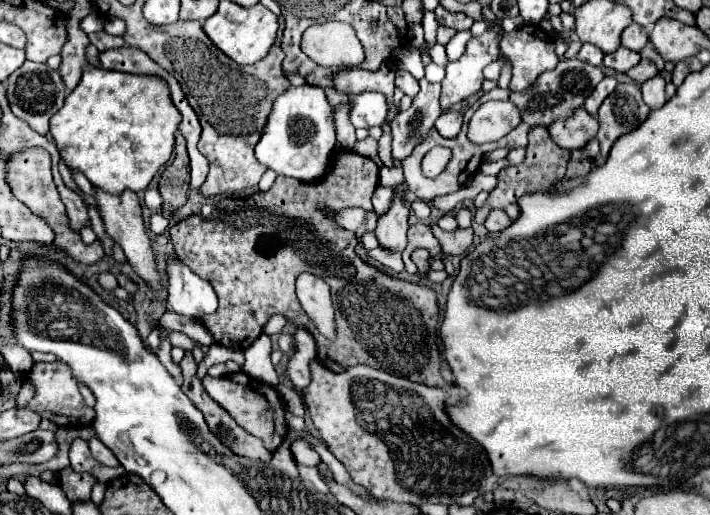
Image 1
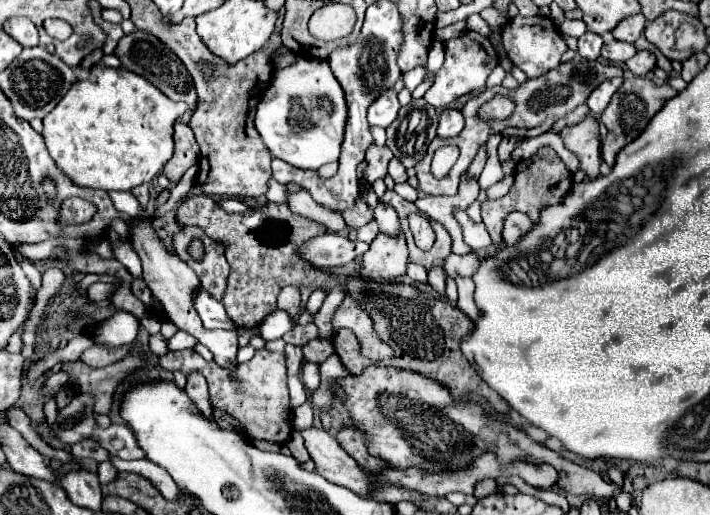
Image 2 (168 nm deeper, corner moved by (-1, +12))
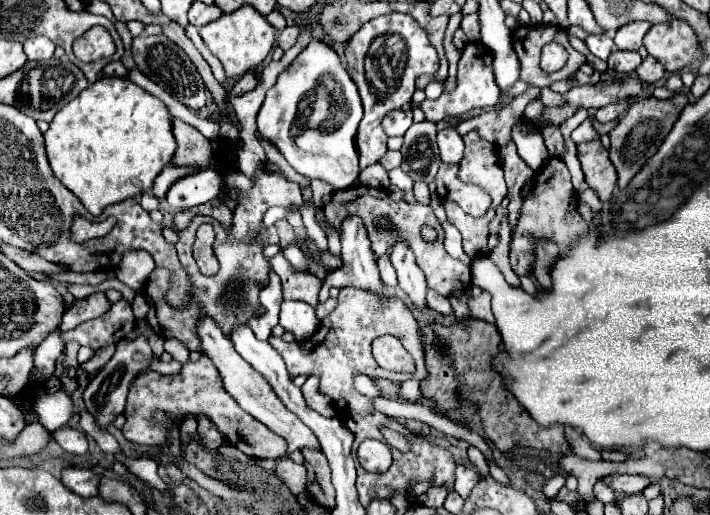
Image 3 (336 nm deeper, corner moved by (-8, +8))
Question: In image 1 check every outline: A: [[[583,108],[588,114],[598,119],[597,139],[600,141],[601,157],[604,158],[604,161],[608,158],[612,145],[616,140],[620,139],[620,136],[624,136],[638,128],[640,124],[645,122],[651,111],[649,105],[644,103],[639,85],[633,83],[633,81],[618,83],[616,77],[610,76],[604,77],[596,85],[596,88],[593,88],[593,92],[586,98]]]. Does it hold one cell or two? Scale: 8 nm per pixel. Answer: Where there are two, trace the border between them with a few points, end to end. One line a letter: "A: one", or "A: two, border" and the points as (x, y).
A: two, border (617, 82), (611, 94), (599, 106), (597, 116)

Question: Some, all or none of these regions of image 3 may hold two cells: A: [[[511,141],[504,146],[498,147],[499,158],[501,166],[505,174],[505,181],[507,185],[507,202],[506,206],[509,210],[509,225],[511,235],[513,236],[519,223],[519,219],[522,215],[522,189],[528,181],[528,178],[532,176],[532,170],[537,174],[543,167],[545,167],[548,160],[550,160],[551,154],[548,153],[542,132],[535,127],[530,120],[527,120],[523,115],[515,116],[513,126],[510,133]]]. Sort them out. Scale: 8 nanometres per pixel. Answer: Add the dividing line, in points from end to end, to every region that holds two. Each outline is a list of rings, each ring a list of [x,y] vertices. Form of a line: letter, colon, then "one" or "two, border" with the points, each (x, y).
A: two, border (511, 140), (517, 155), (531, 170)

